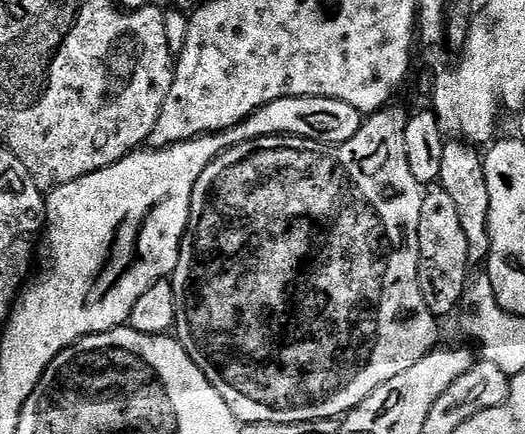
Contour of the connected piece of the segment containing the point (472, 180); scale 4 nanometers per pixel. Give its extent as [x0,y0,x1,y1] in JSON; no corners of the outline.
[438,139,490,266]

